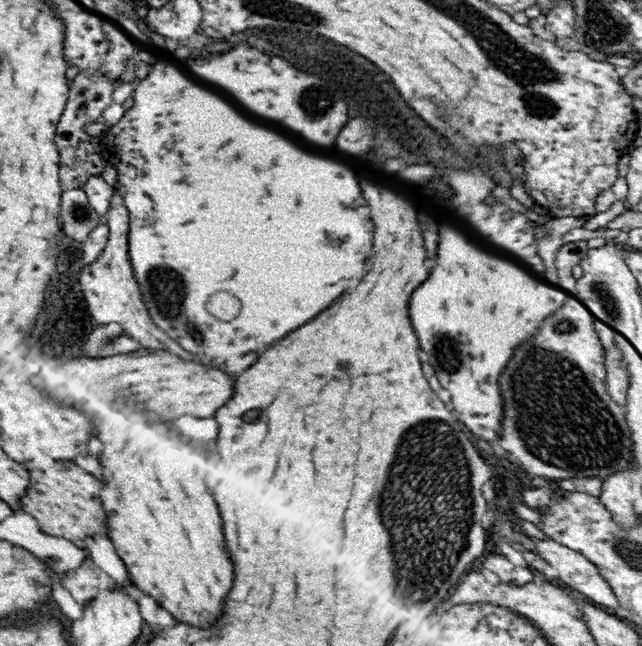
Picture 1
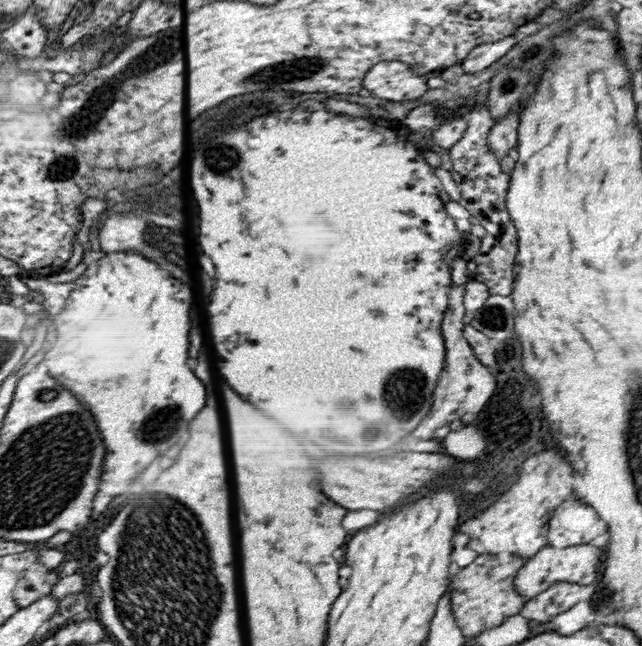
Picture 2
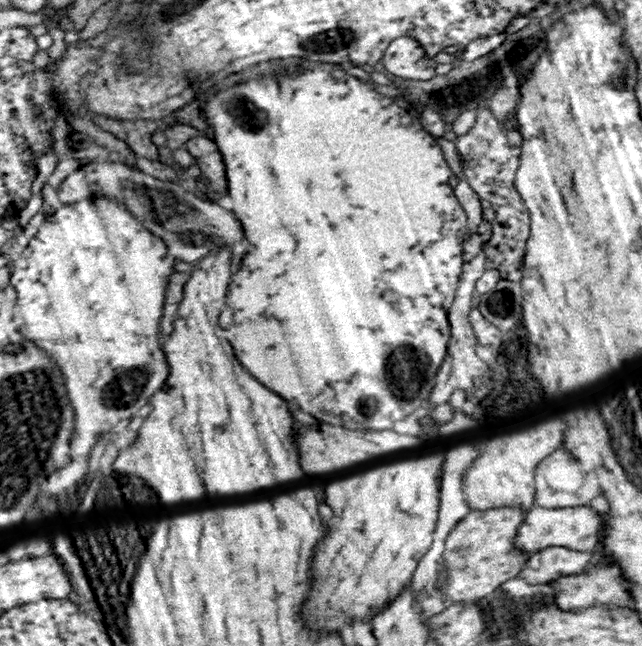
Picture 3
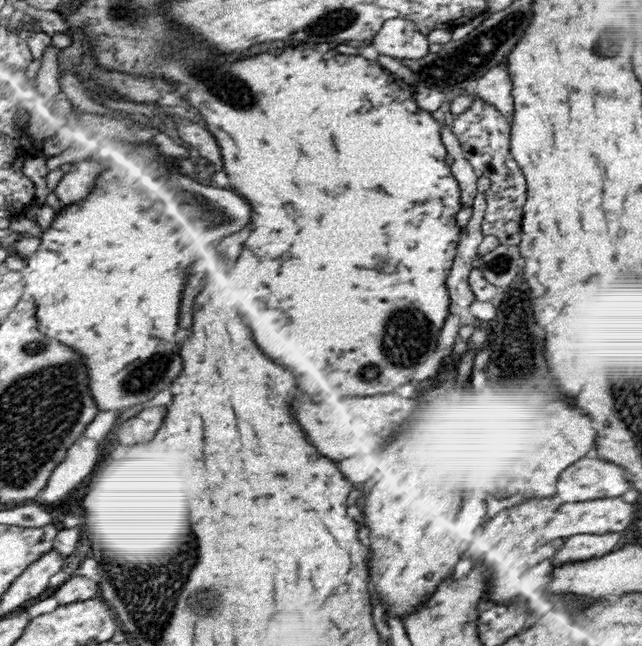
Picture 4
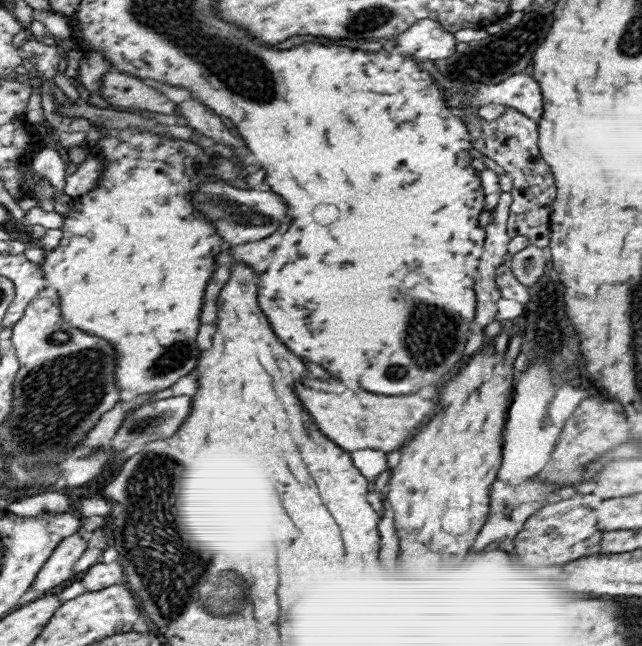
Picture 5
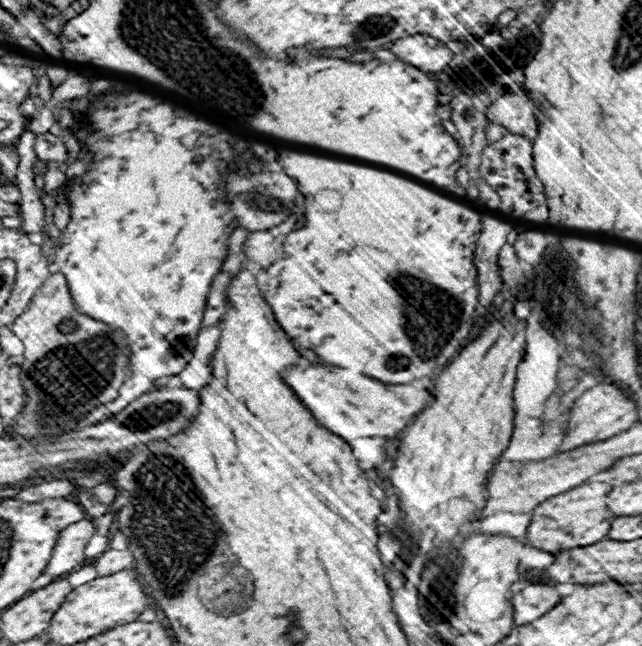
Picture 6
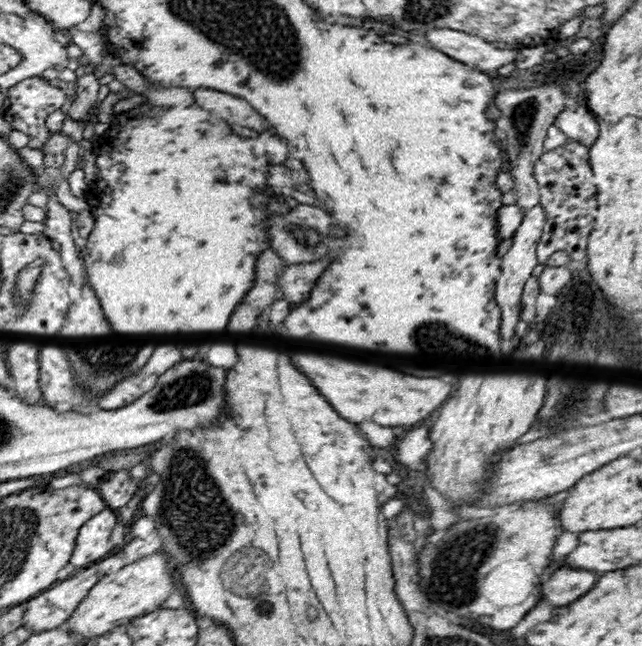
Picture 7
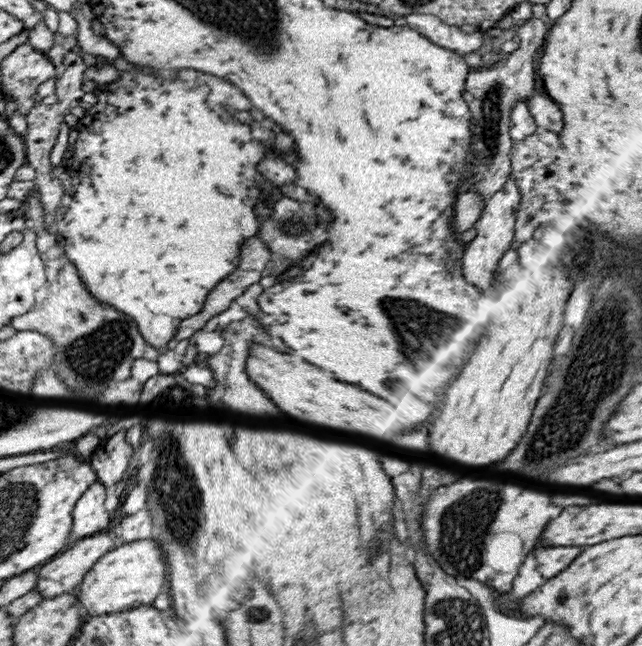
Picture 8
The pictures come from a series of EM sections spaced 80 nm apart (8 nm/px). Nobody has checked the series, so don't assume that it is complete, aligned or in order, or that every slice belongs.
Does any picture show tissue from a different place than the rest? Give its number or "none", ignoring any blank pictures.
none

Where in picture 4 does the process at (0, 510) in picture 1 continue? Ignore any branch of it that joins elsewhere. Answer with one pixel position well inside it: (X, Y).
(578, 547)

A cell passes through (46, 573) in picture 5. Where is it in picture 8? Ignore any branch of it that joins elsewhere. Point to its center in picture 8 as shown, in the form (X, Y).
(89, 513)

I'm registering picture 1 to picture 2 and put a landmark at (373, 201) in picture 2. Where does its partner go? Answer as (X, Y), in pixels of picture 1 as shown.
(200, 108)

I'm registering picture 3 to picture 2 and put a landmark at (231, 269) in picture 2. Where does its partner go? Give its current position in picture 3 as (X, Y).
(258, 238)

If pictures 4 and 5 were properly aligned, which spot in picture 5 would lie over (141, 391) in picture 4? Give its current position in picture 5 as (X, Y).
(160, 382)

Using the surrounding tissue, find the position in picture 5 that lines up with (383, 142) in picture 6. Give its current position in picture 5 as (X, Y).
(388, 127)

